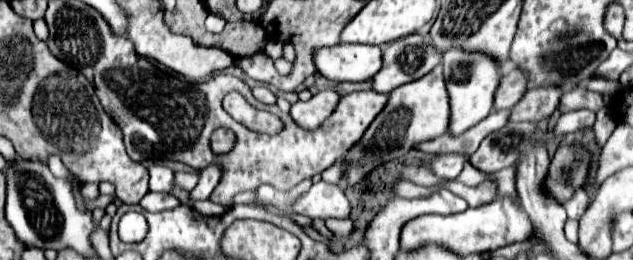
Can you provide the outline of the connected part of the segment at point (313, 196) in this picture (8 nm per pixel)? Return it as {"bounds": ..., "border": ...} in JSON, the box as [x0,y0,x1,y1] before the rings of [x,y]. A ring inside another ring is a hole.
{"bounds":[293,181,351,219],"border":[[[315,181],[311,189],[303,195],[299,195],[293,201],[293,211],[301,213],[305,217],[319,217],[319,219],[345,219],[349,217],[351,205],[339,185],[325,183],[325,181]]]}

